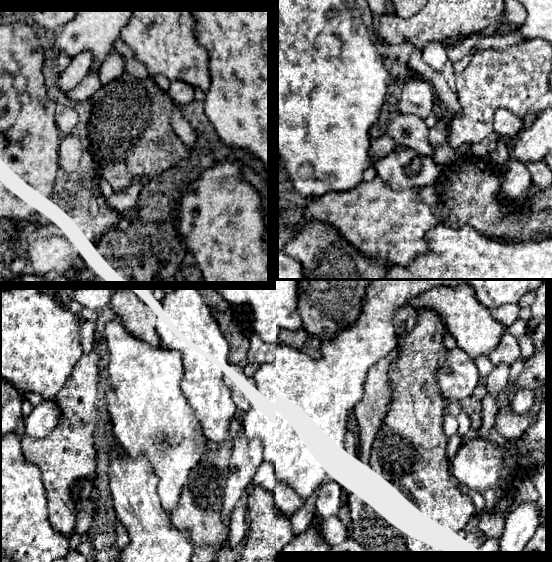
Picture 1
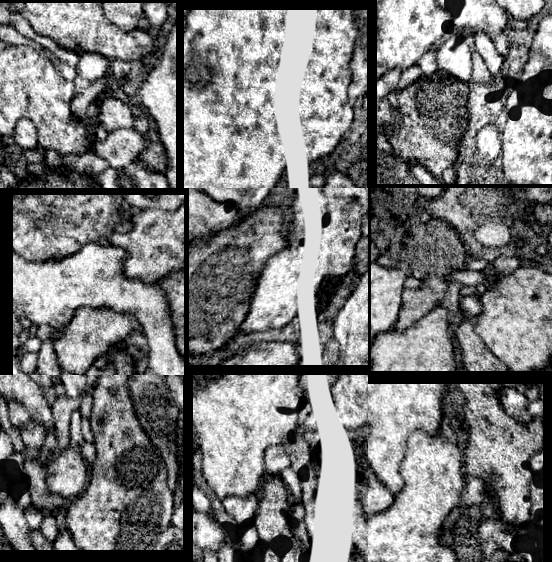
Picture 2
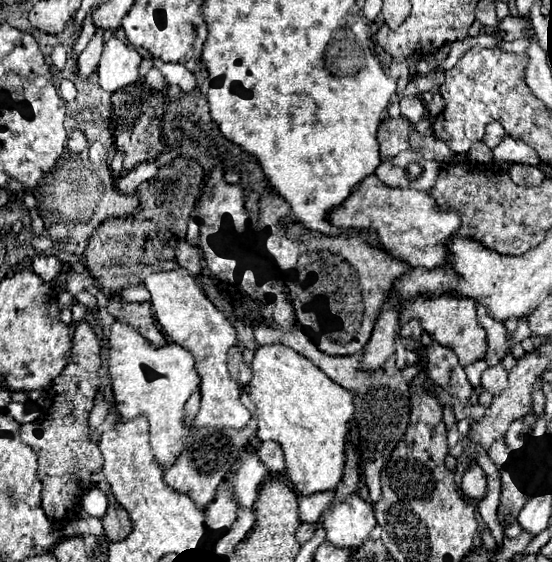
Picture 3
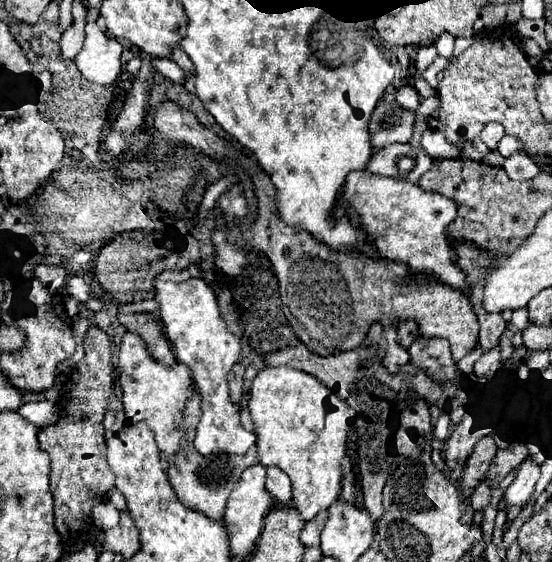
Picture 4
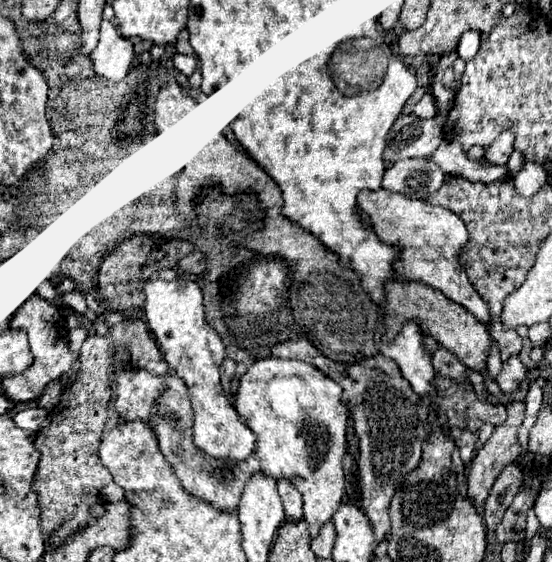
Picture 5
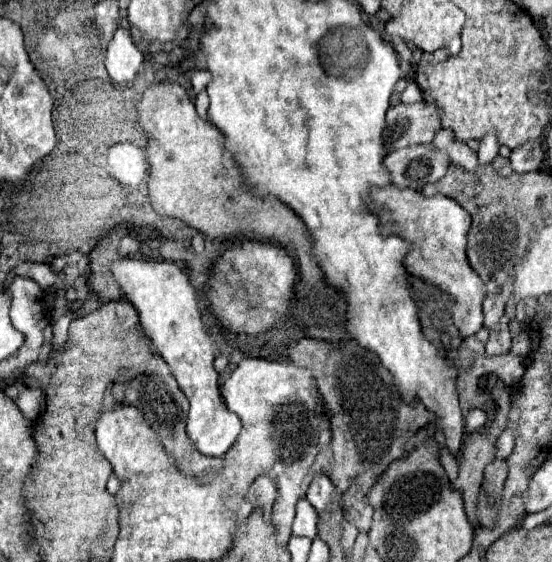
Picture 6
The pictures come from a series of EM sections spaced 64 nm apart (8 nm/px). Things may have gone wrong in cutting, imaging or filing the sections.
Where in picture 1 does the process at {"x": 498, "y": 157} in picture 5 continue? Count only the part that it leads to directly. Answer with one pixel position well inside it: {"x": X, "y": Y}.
{"x": 506, "y": 125}

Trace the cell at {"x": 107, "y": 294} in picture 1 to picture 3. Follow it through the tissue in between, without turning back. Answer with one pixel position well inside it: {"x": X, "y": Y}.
{"x": 75, "y": 283}

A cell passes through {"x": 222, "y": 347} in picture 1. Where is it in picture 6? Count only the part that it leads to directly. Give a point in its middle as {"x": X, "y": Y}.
{"x": 169, "y": 313}

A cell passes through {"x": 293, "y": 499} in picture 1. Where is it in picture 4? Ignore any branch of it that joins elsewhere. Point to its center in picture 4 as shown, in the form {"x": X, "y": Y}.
{"x": 312, "y": 531}

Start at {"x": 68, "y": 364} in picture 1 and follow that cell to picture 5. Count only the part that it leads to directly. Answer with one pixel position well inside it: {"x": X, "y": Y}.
{"x": 49, "y": 345}

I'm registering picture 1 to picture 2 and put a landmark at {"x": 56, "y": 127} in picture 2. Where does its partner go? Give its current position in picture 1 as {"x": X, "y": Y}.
{"x": 474, "y": 117}

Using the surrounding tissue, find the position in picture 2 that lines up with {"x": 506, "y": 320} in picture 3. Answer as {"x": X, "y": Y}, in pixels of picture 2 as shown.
{"x": 43, "y": 326}

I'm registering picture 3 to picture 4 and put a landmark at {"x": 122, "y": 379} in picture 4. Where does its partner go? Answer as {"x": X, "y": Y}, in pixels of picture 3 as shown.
{"x": 110, "y": 374}

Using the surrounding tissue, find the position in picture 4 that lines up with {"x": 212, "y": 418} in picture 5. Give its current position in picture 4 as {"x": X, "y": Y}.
{"x": 216, "y": 422}

